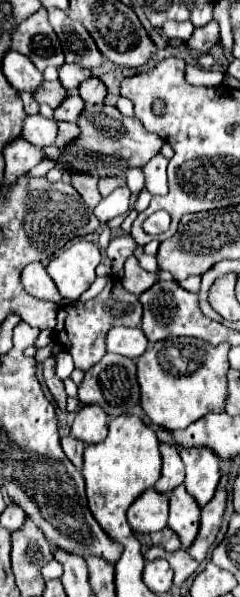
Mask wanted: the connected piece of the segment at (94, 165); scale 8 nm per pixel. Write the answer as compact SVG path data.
M87 105L77 121L81 129L81 137L73 141L73 145L61 147L45 147L45 159L61 163L65 173L97 173L99 177L107 175L125 175L131 167L143 167L149 159L153 159L165 141L155 133L145 131L137 119L125 117L113 105Z

